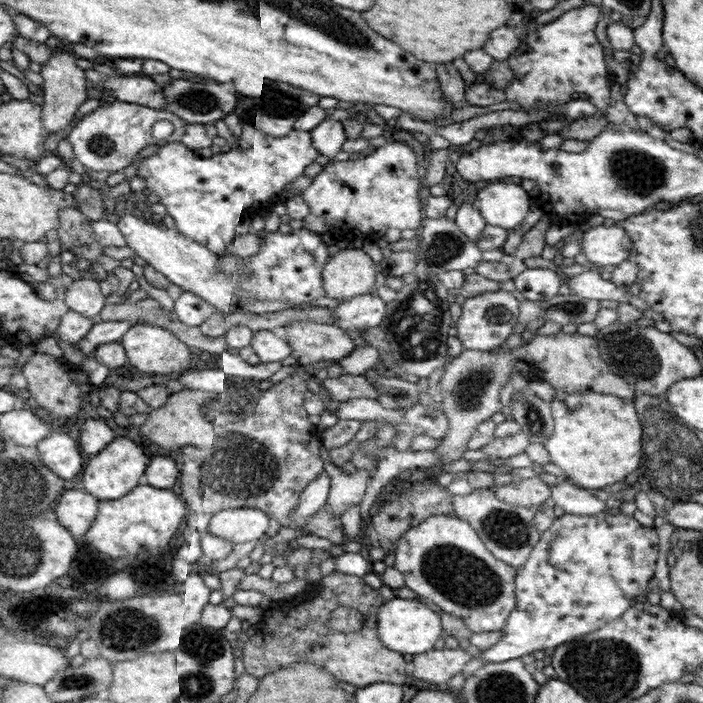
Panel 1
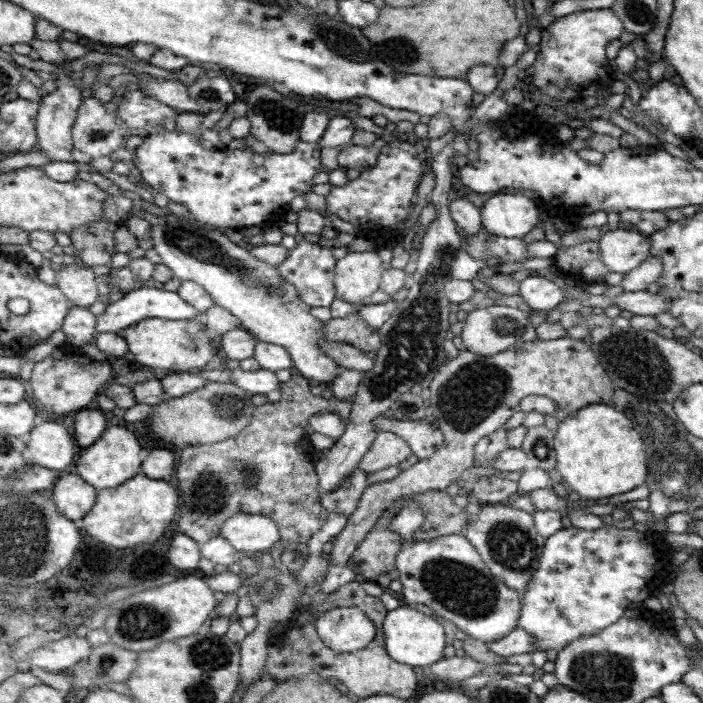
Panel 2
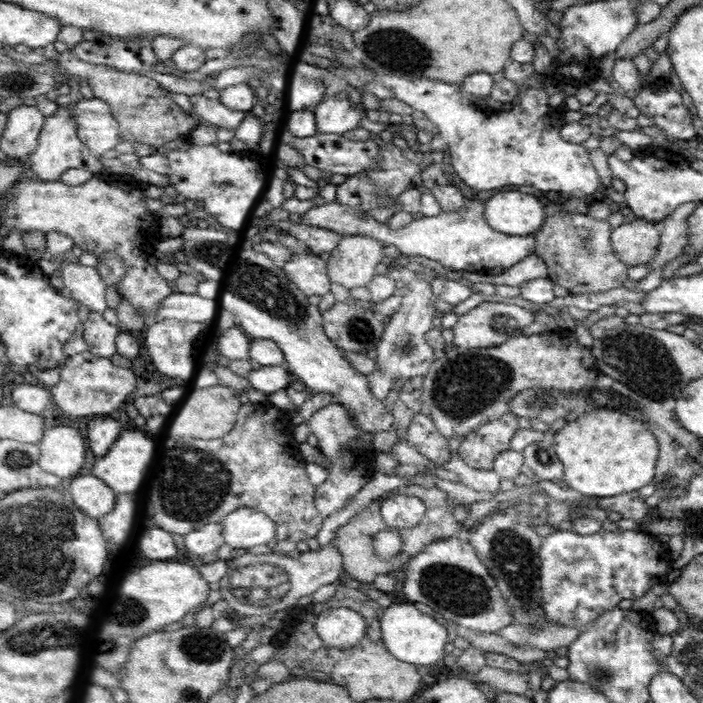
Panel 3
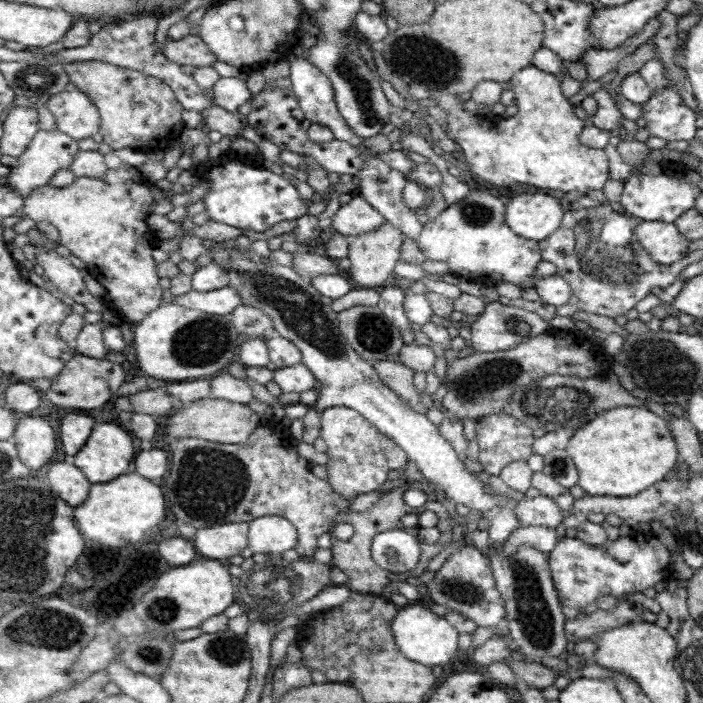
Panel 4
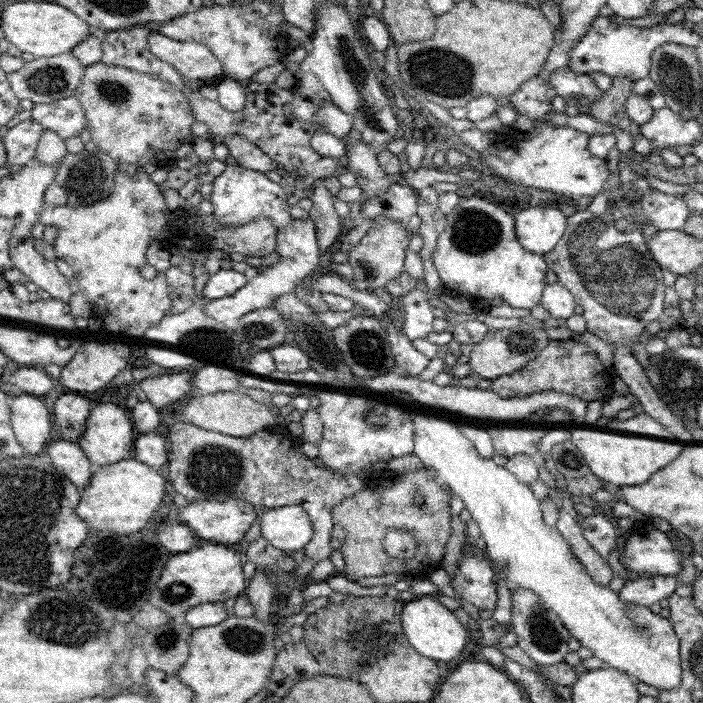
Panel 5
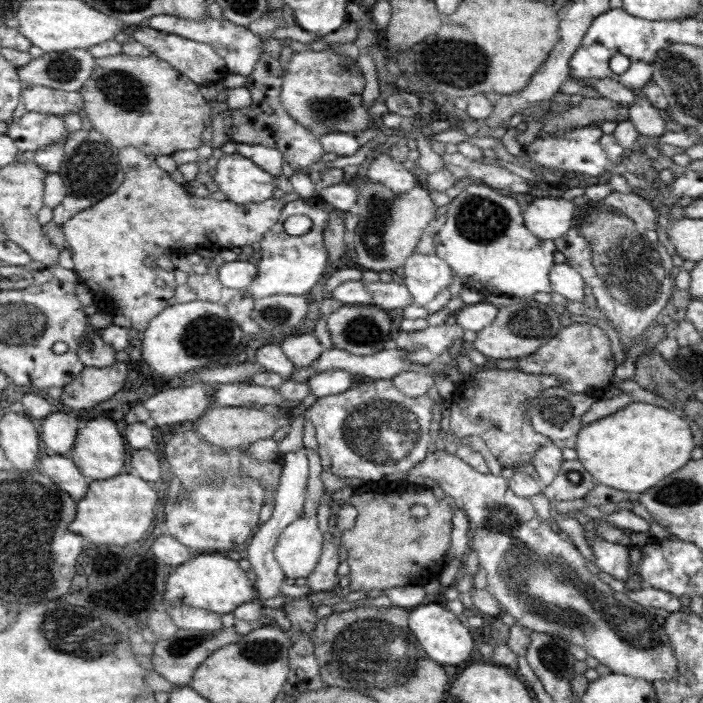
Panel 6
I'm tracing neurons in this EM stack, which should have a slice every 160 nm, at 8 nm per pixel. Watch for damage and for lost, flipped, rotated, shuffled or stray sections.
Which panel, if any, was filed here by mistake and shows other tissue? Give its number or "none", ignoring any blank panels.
none

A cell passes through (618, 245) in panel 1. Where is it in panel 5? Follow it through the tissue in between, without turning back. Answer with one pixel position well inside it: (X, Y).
(674, 253)

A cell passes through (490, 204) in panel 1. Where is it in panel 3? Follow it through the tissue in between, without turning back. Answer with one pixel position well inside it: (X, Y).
(513, 213)

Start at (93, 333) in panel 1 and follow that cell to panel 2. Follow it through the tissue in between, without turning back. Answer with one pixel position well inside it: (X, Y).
(148, 303)

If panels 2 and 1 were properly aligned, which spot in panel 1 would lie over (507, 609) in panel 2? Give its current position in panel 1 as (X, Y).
(508, 599)

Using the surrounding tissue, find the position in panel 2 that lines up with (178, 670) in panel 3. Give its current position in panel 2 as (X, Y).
(197, 676)

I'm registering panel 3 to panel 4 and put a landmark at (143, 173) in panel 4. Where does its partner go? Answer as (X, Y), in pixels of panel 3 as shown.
(154, 176)

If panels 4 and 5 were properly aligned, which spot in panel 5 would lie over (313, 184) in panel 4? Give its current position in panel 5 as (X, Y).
(311, 194)

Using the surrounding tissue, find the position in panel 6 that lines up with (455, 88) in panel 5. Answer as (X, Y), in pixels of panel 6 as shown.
(456, 79)

